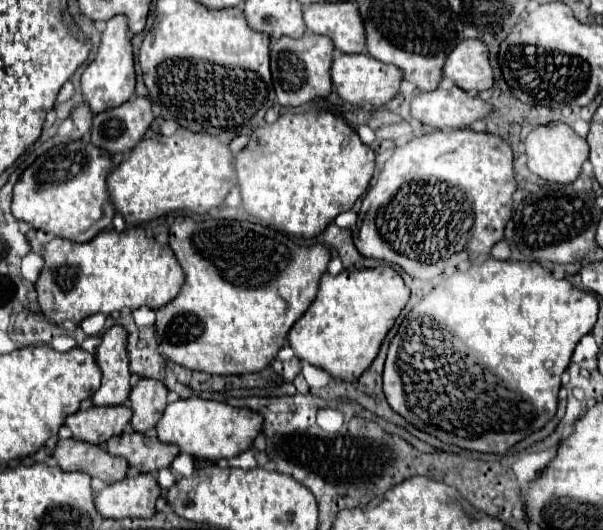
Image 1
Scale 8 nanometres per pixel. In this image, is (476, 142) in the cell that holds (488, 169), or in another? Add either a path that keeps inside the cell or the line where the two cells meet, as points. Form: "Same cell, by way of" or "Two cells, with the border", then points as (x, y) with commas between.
Same cell, by way of (484, 154)

